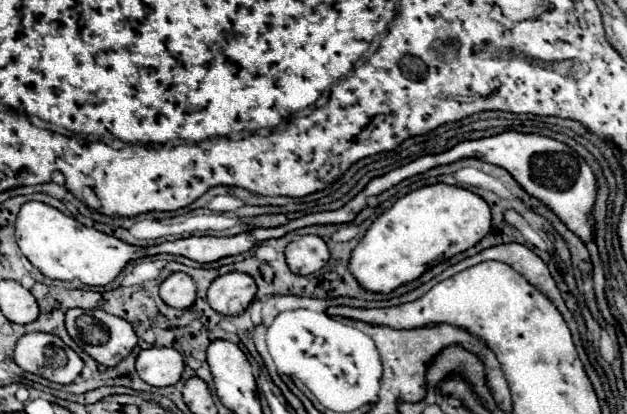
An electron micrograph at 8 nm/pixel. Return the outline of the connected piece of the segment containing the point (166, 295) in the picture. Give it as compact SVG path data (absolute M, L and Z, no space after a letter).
M184 272L170 274L160 284L160 298L172 308L180 308L180 310L190 308L194 304L194 300L196 300L194 280Z

